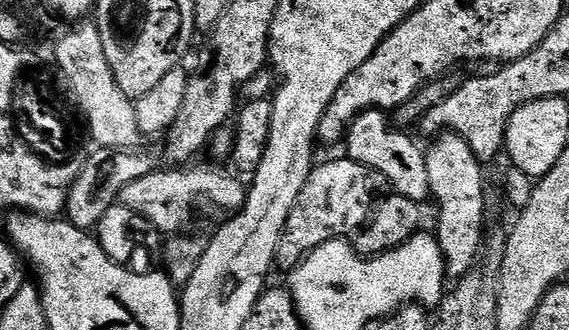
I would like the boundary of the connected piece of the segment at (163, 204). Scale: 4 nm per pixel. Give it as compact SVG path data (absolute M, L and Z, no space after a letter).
M188 166L183 170L172 170L176 172L160 172L153 170L150 174L146 174L146 178L138 178L138 182L130 182L130 186L126 186L122 190L119 203L124 204L130 210L134 210L136 214L146 218L152 223L153 229L158 233L168 232L167 234L180 234L185 231L184 228L192 220L192 215L196 212L196 207L200 203L209 204L212 208L221 208L222 211L228 212L224 214L235 214L240 211L240 207L244 205L246 195L246 184L235 171L227 172L224 168L192 168L196 166Z

